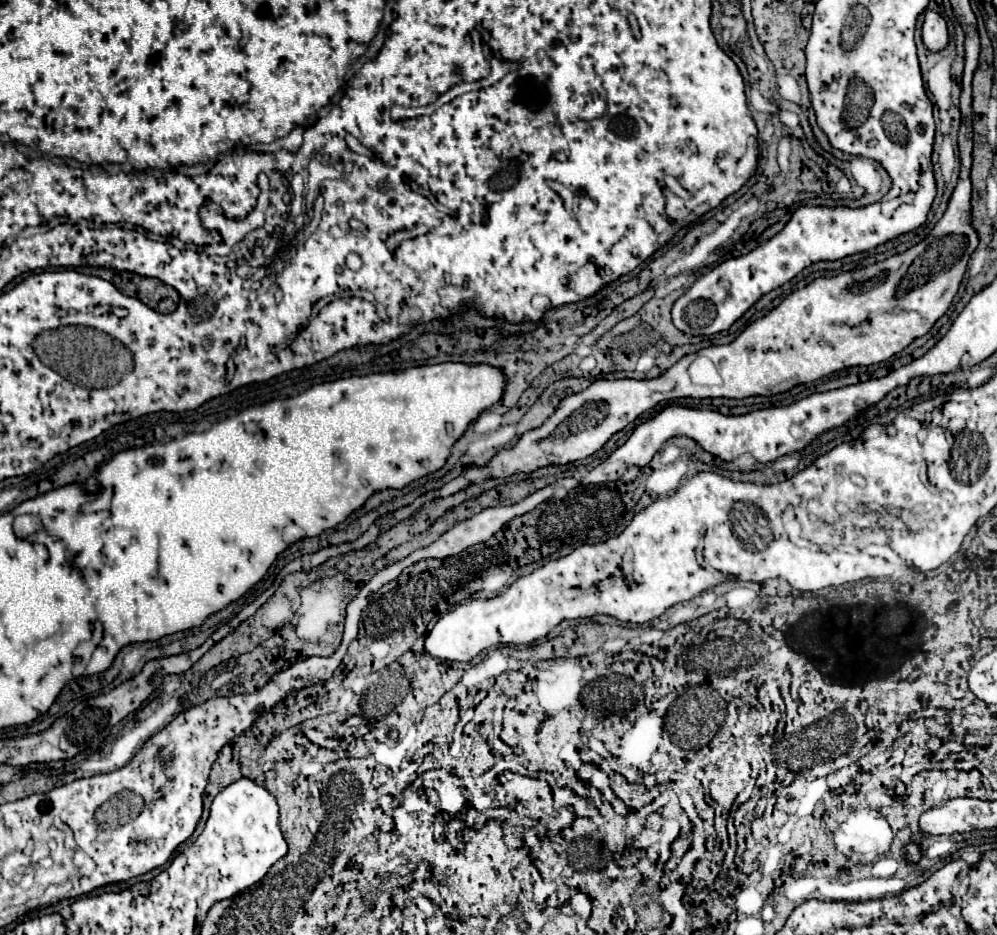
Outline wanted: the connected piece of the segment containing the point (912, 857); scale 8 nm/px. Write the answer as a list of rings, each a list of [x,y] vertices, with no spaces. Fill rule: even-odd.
[[[909,842],[909,844],[905,844],[905,848],[903,848],[903,852],[905,852],[905,860],[909,862],[909,864],[917,864],[919,860],[921,860],[921,846],[919,846],[919,842]]]

